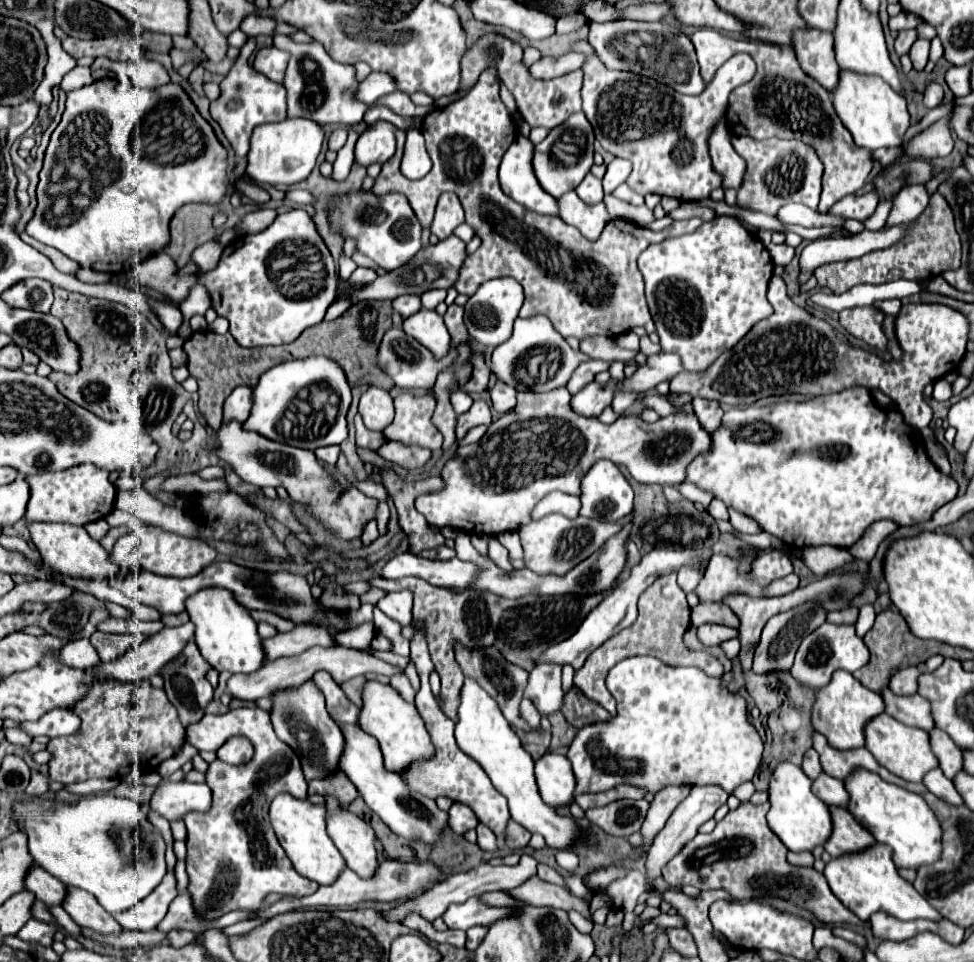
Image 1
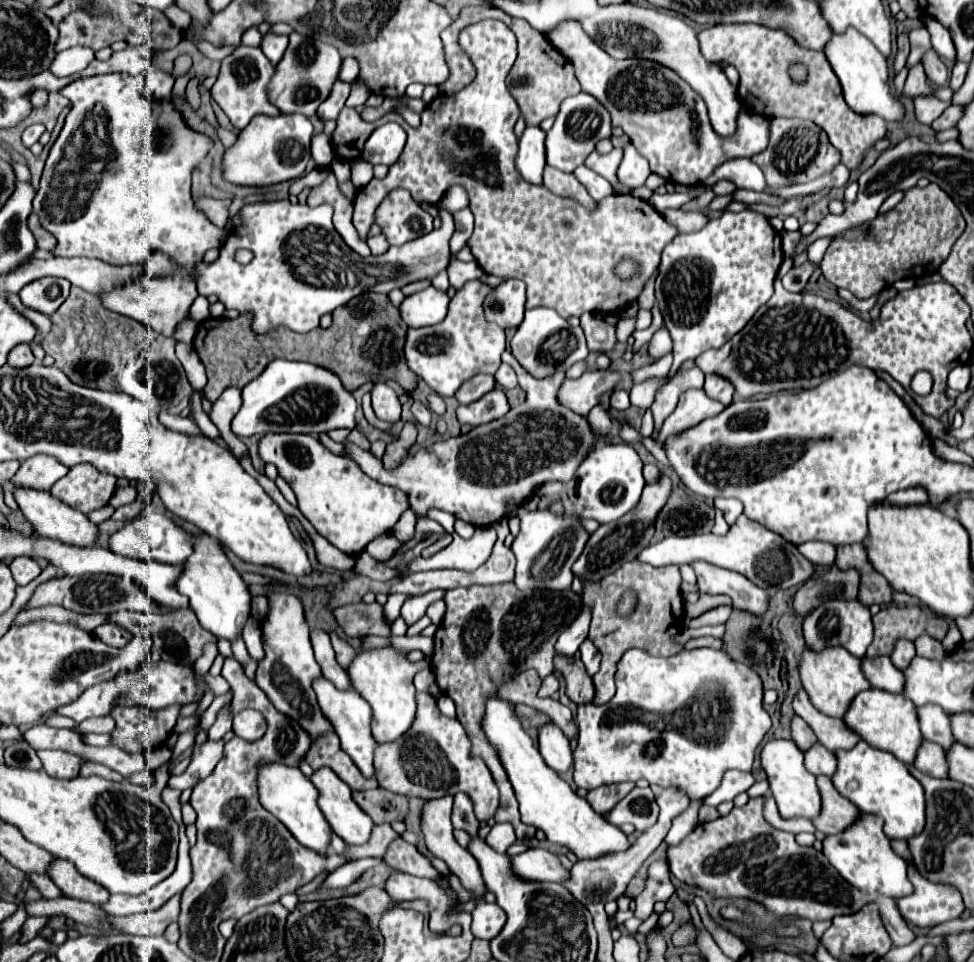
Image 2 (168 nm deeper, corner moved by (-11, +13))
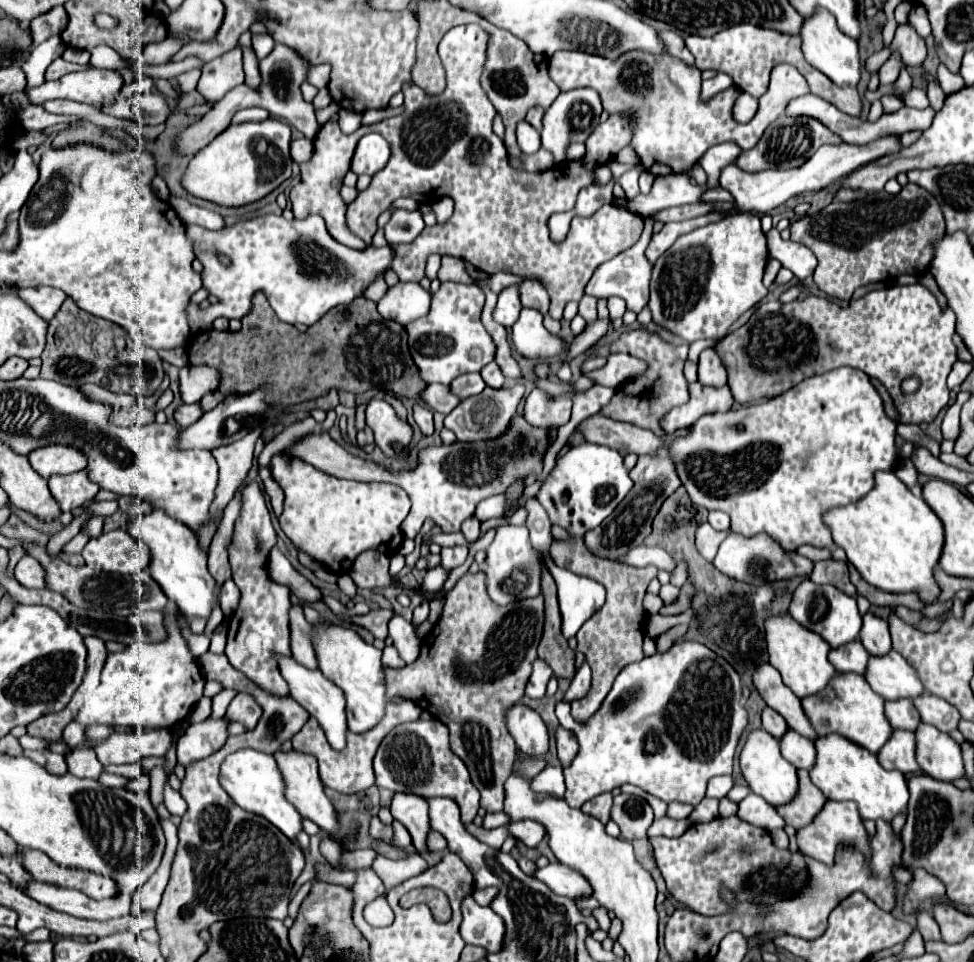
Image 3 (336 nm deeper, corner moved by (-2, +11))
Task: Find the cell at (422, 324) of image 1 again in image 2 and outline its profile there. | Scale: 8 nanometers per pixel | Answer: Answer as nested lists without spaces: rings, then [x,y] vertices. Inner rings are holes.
[[[429,286],[421,292],[407,296],[401,302],[399,312],[409,328],[421,328],[443,322],[443,318],[447,316],[447,304],[449,304],[449,296]]]

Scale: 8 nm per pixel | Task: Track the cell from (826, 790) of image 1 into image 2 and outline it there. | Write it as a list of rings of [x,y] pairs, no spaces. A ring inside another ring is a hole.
[[[817,742],[817,746],[811,746],[811,750],[805,750],[805,768],[811,774],[825,774],[825,776],[833,776],[835,772],[835,754],[831,754],[829,750],[825,750],[823,744]]]

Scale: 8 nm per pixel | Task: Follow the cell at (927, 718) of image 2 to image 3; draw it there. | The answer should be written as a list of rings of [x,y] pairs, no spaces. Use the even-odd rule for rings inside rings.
[[[896,700],[896,702],[886,702],[886,716],[890,724],[898,730],[908,730],[916,732],[918,724],[922,722],[918,716],[918,710],[910,700]]]

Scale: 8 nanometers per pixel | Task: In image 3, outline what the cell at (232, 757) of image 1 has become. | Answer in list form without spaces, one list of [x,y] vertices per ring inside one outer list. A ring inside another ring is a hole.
[[[238,694],[230,706],[228,706],[228,712],[226,712],[226,718],[230,722],[242,722],[246,726],[246,730],[252,730],[260,718],[262,710],[258,708],[258,704],[254,704],[254,700],[250,700],[250,696],[244,696],[244,694]]]

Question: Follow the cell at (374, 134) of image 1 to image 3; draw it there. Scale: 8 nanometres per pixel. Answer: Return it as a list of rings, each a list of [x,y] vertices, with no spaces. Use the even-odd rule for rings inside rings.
[[[372,132],[360,138],[354,158],[352,158],[352,170],[356,174],[370,174],[374,176],[378,170],[386,166],[390,160],[390,144],[386,142],[384,136]]]

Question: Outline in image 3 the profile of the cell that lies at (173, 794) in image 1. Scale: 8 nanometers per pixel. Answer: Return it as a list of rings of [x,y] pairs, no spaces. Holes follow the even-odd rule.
[[[208,718],[200,724],[190,724],[188,730],[176,740],[178,764],[186,768],[220,750],[228,738],[226,726],[228,726],[226,718],[222,720]]]

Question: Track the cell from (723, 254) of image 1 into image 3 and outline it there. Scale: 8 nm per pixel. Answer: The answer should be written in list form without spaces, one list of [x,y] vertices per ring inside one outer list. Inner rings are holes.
[[[752,212],[726,216],[720,222],[696,228],[680,236],[654,264],[652,282],[650,282],[650,302],[648,302],[654,324],[682,338],[688,344],[702,338],[712,338],[712,340],[724,338],[730,326],[768,294],[768,288],[762,284],[766,262],[768,262],[766,236],[760,228],[760,216]]]

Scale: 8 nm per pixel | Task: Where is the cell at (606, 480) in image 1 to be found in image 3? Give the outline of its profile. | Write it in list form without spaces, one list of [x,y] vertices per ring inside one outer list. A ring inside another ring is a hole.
[[[584,442],[572,446],[558,462],[552,476],[538,492],[540,504],[546,508],[550,520],[568,528],[576,536],[584,536],[590,528],[596,528],[608,518],[614,508],[626,498],[634,482],[622,462],[622,454],[614,448]]]

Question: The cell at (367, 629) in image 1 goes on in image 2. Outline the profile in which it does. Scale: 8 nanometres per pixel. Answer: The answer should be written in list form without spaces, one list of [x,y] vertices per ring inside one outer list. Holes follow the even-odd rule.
[[[391,594],[389,596],[389,600],[385,604],[385,620],[387,622],[393,622],[395,618],[399,618],[399,610],[407,598],[411,598],[411,596],[407,596],[407,594]]]

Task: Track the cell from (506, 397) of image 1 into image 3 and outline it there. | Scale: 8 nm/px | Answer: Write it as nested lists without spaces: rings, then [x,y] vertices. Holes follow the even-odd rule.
[[[496,362],[486,364],[480,374],[482,374],[486,386],[490,386],[490,388],[502,388],[504,386],[504,376],[502,376],[502,372],[500,372],[500,368],[498,368]]]

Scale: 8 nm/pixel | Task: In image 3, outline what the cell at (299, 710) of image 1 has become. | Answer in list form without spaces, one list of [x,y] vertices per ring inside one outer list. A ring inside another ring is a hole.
[[[256,482],[244,488],[242,514],[234,526],[234,548],[228,550],[232,580],[242,592],[238,610],[228,624],[226,656],[230,664],[240,670],[248,680],[272,696],[290,696],[288,684],[280,674],[276,654],[292,656],[290,650],[290,590],[286,586],[266,580],[266,552],[276,544],[276,532],[266,508],[264,496]]]

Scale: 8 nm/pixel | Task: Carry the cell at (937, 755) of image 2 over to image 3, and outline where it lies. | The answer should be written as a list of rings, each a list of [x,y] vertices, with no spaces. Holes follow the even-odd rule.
[[[894,730],[894,736],[886,742],[886,748],[878,752],[878,762],[886,770],[898,770],[902,774],[918,772],[918,760],[916,760],[916,736],[912,732]]]

